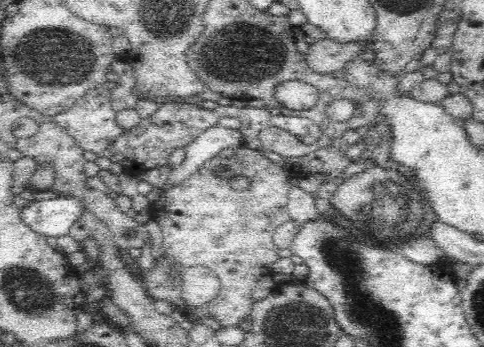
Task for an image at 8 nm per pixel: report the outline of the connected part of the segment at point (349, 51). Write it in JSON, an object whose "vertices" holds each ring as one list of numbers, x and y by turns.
{"vertices":[[311,41,310,48,305,54,308,68,317,74,333,74,342,70,347,62,358,55,360,47,357,44,347,44,347,46,337,42]]}

